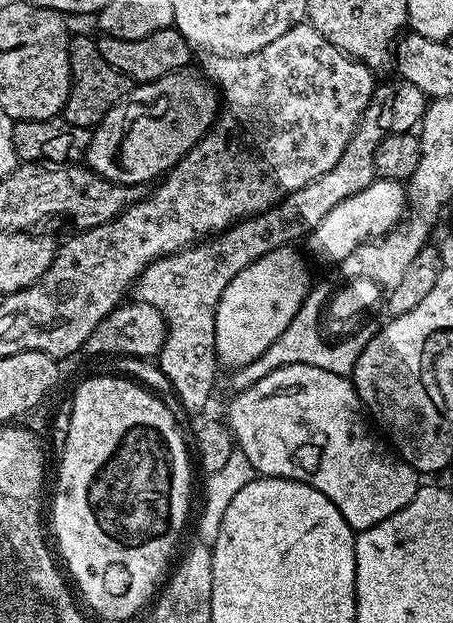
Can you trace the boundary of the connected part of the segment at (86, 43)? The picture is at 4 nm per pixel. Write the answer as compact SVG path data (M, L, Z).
M74 36L69 43L69 94L65 100L65 108L63 116L66 121L75 123L75 127L83 127L92 130L101 124L103 118L113 110L124 97L128 97L131 92L131 79L127 75L123 75L115 67L111 67L111 63L107 63L107 59L103 59L103 55L99 55L99 47L94 38L76 37Z

